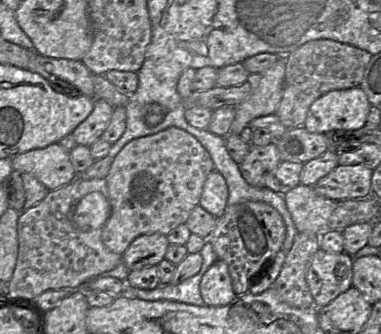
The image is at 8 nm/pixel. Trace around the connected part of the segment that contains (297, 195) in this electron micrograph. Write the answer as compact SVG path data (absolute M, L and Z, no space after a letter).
M299 184L284 195L286 207L298 232L311 231L322 234L326 231L326 223L336 209L338 201L326 198L316 192L313 186Z

